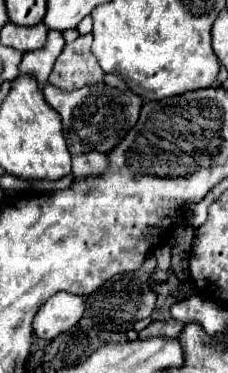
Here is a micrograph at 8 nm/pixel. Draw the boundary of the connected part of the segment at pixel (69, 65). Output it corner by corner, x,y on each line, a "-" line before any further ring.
82,35
76,41
66,43
62,55
54,63
48,83
64,91
76,91
84,85
100,83
104,79
104,71
98,67
90,45
92,35

